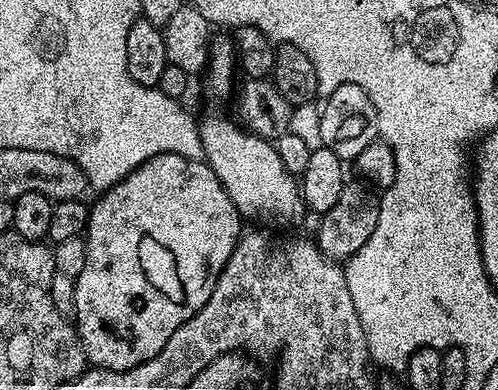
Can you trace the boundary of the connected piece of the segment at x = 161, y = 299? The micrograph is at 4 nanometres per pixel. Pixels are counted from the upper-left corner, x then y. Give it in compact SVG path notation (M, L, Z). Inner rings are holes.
M162 153L158 157L150 157L145 163L138 165L138 169L131 171L125 179L120 179L101 195L104 196L96 204L91 204L88 213L86 265L74 281L76 293L74 326L76 334L80 336L80 343L84 346L84 353L89 364L105 371L125 371L154 358L166 345L166 341L170 341L170 337L174 337L174 329L178 329L186 321L190 321L190 317L194 317L194 313L198 313L198 309L202 309L202 305L206 305L206 301L210 301L210 293L214 289L226 261L230 261L230 253L234 253L236 243L241 237L242 216L234 205L234 201L230 201L226 189L222 189L222 181L218 181L215 173L208 168L207 162L187 159L174 153Z

